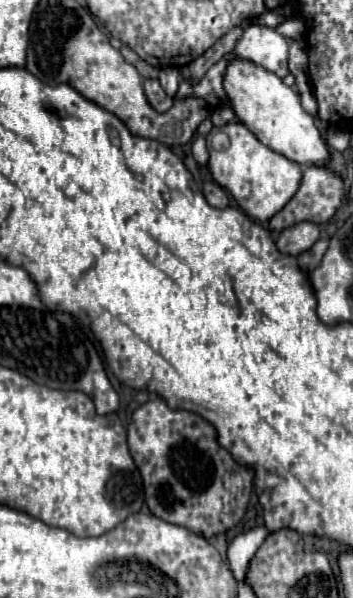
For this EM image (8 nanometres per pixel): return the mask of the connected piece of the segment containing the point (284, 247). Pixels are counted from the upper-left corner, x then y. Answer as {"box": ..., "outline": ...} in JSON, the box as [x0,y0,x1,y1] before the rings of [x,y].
{"box":[277,223,319,257],"outline":[[[297,223],[281,231],[277,247],[287,255],[299,257],[301,253],[309,251],[317,239],[319,239],[319,227],[315,223]]]}

